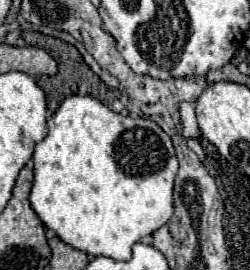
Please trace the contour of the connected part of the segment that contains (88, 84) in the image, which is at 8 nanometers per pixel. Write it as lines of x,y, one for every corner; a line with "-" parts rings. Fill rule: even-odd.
23,32
21,34
23,40
31,46
39,46
39,48
45,48
58,64
58,72
54,76
39,76
37,78
38,85
42,88
46,95
46,101
48,108
51,108
51,112
55,112
60,106
61,102
68,96
79,94
89,94
89,90
92,90
93,82
97,82
96,75
91,68
87,66
81,54
77,52
77,48
69,42
63,42
59,38
53,38
53,36
45,36
41,32
-
95,78
95,80
93,80

